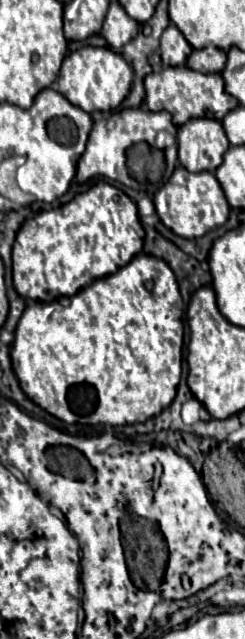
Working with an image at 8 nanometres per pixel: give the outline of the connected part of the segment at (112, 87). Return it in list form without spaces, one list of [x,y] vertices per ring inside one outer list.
[[[82,46],[64,58],[60,68],[60,78],[58,78],[58,90],[70,104],[86,112],[94,112],[94,110],[106,112],[120,106],[120,102],[130,92],[132,78],[134,78],[134,72],[130,64],[122,58],[122,54],[110,48]]]

